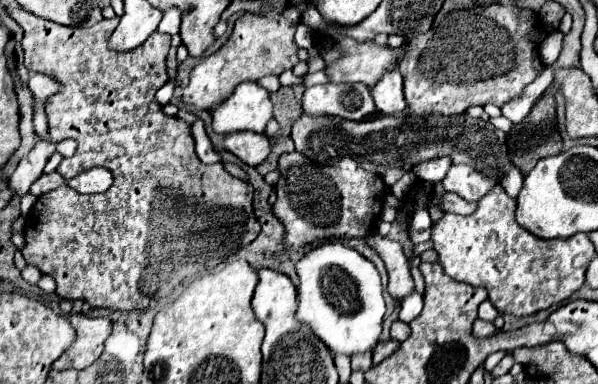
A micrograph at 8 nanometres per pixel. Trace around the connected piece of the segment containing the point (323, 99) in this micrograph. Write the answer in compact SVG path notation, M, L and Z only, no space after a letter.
M324 83L308 87L302 99L308 115L334 115L348 121L360 121L376 111L370 89L364 83Z

